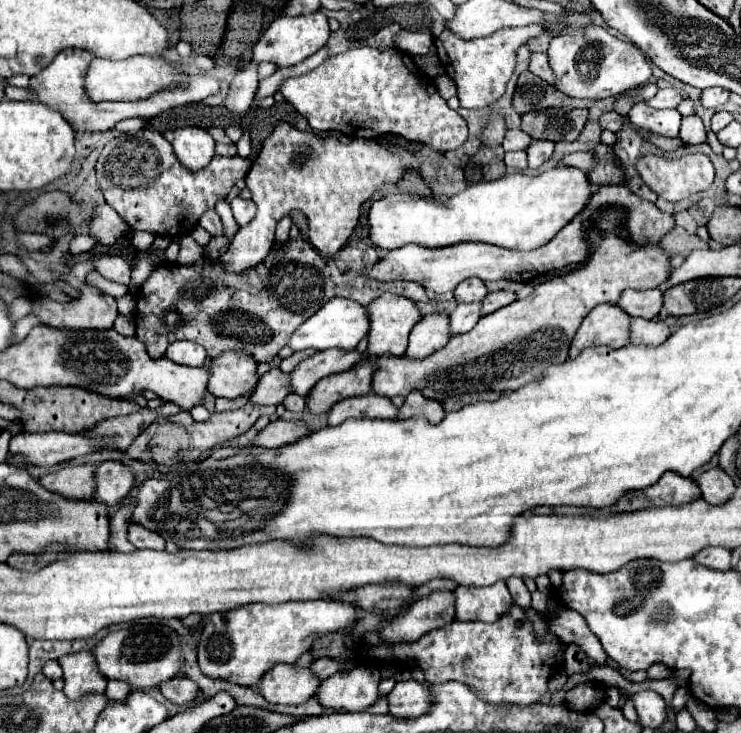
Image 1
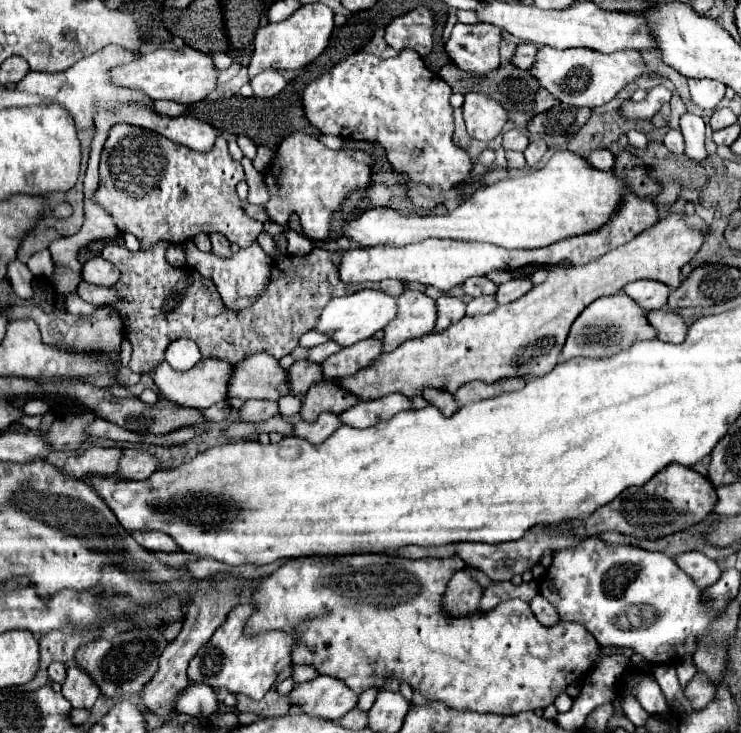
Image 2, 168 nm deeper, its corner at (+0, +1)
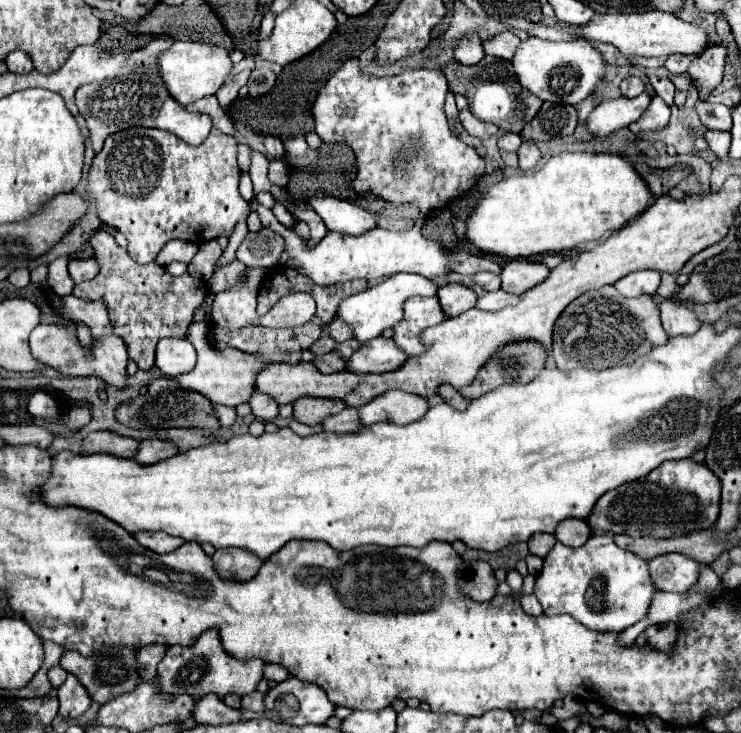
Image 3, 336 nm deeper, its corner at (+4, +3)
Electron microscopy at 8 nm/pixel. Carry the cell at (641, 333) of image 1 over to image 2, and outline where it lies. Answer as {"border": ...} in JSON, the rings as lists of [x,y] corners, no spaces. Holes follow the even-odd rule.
{"border":[[[658,308],[658,310],[650,310],[648,312],[648,320],[650,324],[658,330],[658,338],[664,342],[672,342],[672,344],[682,344],[686,338],[686,322],[684,318],[670,310],[670,308]]]}

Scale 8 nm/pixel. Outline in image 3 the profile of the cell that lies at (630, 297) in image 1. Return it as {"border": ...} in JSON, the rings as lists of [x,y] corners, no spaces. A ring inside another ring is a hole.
{"border":[[[654,270],[634,272],[632,276],[624,276],[614,284],[614,288],[626,298],[636,298],[640,294],[654,296],[658,286],[660,286],[660,272],[654,272]]]}

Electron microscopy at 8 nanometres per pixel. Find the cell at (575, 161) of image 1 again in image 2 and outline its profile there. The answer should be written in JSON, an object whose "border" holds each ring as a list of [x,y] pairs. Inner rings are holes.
{"border":[[[596,150],[586,160],[598,170],[612,170],[614,168],[614,154],[610,150]]]}

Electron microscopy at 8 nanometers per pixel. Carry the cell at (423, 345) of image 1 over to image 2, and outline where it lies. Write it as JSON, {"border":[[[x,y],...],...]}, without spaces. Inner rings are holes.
{"border":[[[440,296],[436,304],[438,304],[438,320],[434,332],[442,332],[446,326],[458,322],[466,314],[466,302],[462,298]]]}

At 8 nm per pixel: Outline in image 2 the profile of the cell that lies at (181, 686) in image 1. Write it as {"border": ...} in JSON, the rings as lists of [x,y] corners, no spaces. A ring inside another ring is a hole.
{"border":[[[190,684],[188,690],[184,690],[176,700],[176,712],[190,714],[190,716],[212,716],[218,712],[220,702],[216,700],[216,694],[206,684]]]}

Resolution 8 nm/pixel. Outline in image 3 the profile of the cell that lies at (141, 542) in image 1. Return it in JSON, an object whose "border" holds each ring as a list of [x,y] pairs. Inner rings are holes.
{"border":[[[136,532],[134,538],[138,540],[138,544],[142,544],[144,548],[156,552],[156,554],[168,554],[174,552],[176,548],[180,548],[184,542],[182,538],[170,536],[166,532]]]}

